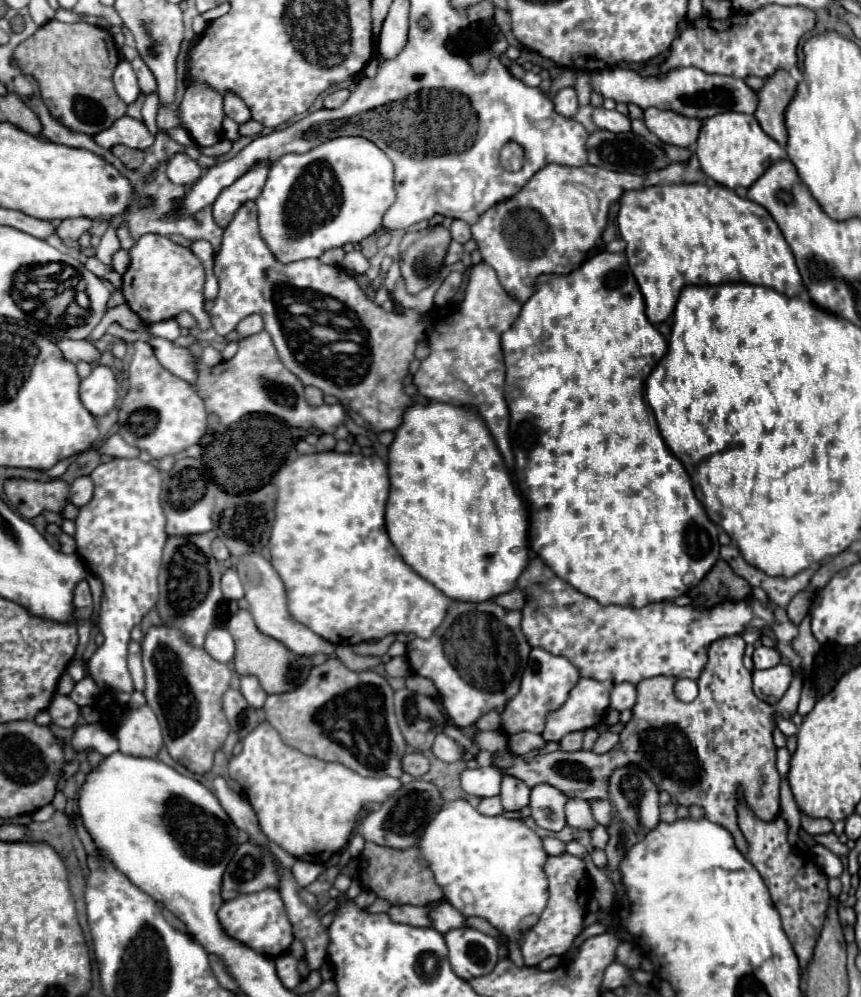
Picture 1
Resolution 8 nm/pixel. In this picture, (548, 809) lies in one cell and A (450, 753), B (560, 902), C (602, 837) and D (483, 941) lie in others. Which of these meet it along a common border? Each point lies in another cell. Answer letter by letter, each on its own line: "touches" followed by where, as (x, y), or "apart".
A: apart
B: apart
C: apart
D: apart

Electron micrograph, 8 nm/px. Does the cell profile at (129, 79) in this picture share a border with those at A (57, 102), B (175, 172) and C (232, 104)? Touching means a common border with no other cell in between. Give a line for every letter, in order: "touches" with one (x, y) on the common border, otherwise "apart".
A: touches (114, 87)
B: apart
C: apart

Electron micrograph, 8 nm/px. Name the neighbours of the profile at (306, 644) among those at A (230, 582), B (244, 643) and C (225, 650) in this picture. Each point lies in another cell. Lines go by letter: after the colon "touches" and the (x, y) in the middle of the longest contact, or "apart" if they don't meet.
A: touches (240, 581)
B: touches (272, 636)
C: apart

